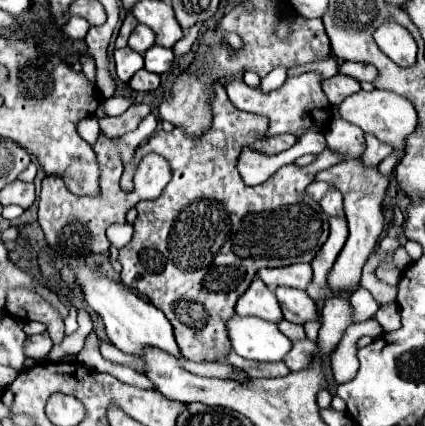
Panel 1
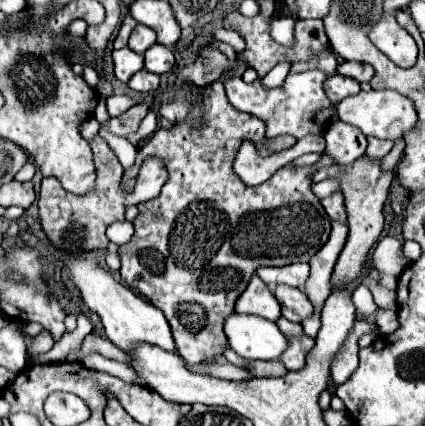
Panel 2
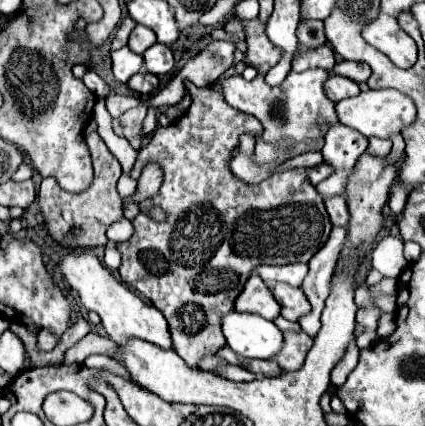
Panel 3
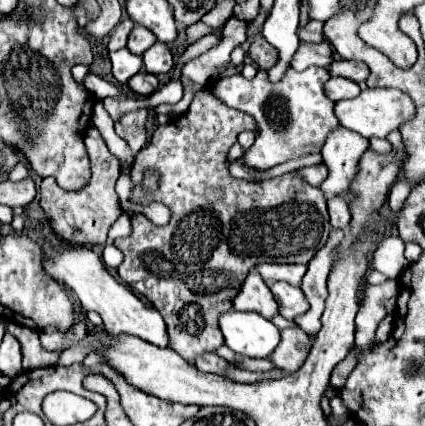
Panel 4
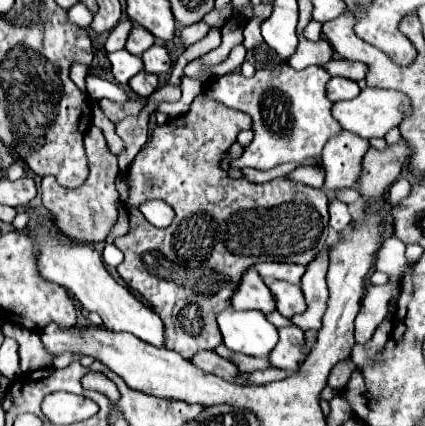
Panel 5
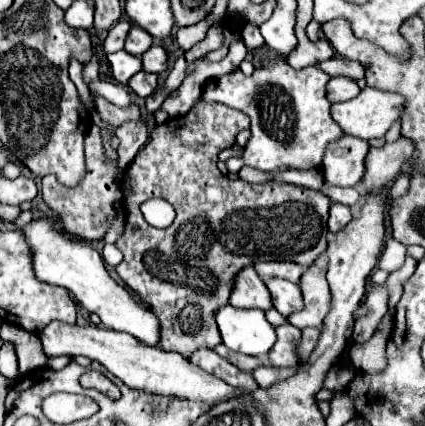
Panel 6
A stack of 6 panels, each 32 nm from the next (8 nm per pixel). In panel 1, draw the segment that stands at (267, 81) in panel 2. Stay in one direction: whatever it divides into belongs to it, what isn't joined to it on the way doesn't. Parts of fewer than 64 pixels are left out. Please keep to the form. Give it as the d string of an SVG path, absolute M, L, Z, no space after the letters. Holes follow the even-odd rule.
M277 67L273 69L266 78L262 78L262 88L264 92L271 92L280 88L287 78L287 69L284 67Z

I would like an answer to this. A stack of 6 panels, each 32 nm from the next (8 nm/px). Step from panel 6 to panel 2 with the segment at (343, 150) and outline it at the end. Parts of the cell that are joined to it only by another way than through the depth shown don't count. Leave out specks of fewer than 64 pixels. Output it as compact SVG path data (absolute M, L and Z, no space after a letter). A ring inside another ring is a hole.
M336 120L328 128L324 138L324 154L330 156L336 166L350 166L366 152L366 136L358 128L352 128L350 124L344 124L340 120ZM336 176L336 178L328 178L328 180L324 180L324 182L312 184L312 188L314 188L314 194L316 194L318 198L332 196L332 194L340 192L340 178L338 178L338 176Z

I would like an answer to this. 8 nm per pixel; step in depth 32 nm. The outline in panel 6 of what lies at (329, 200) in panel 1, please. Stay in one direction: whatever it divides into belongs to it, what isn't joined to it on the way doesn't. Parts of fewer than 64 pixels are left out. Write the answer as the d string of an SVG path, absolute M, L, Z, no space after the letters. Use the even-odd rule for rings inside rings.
M332 204L332 208L330 208L330 220L328 220L330 232L342 230L344 224L348 224L348 220L352 220L352 210L350 210L350 206Z

